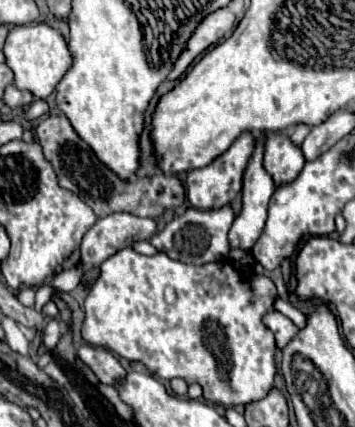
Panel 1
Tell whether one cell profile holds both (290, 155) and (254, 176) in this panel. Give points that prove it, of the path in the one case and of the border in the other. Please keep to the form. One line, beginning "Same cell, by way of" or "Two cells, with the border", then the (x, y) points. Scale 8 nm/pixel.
Two cells, with the border (264, 142), (265, 148), (262, 162), (264, 168), (266, 169), (266, 172), (268, 172), (268, 174), (273, 178), (276, 187)

